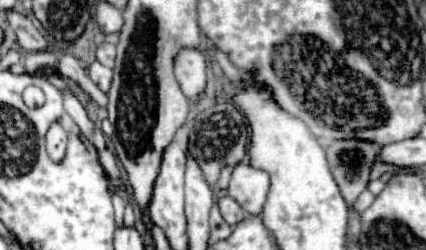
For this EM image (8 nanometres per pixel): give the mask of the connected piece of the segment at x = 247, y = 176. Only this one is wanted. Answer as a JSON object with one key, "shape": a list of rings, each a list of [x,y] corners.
{"shape":[[[239,163],[229,181],[229,197],[233,197],[247,213],[261,213],[269,191],[269,175],[249,163]]]}

